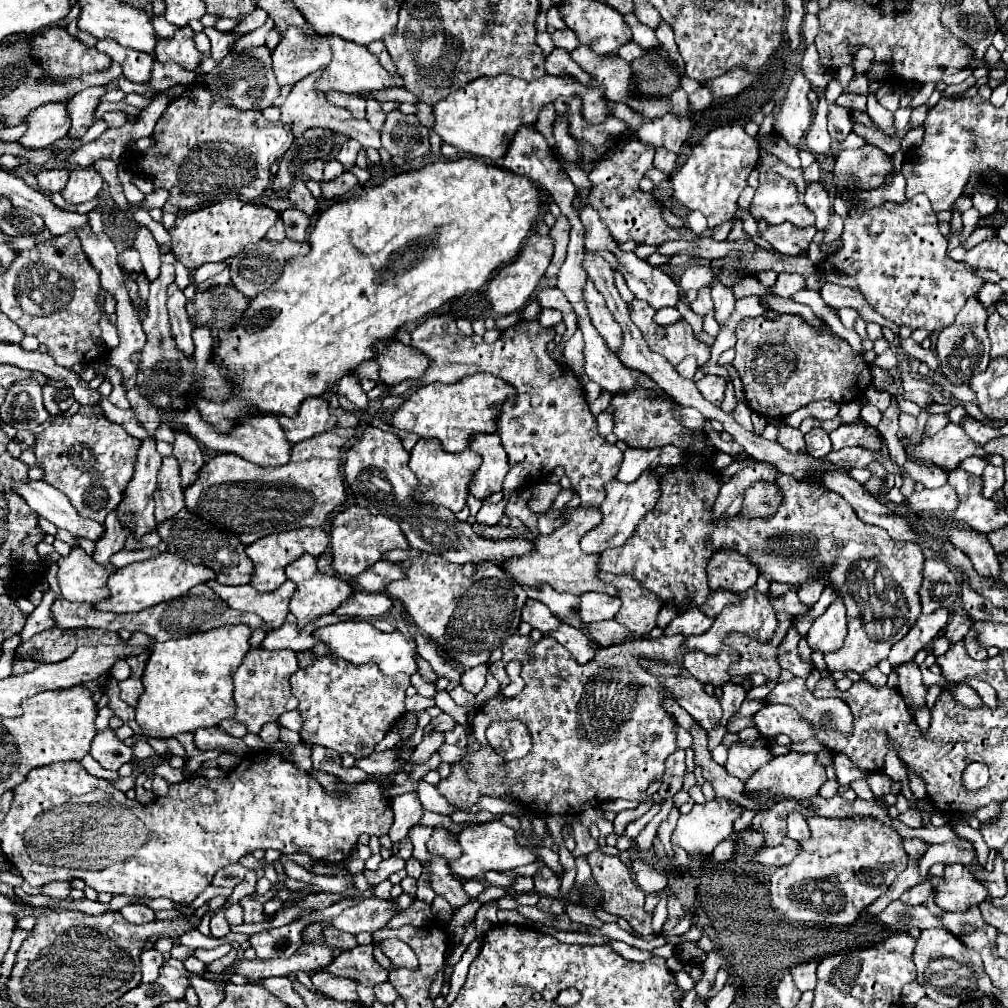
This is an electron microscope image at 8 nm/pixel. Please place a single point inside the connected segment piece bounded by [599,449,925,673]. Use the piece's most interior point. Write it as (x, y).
(814, 532)

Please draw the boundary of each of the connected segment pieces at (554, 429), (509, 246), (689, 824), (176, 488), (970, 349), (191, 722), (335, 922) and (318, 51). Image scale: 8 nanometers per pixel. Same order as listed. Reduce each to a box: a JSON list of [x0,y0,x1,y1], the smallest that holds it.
[[411,315,623,525],[197,157,543,433],[671,801,741,857],[155,457,183,523],[935,297,991,385],[135,625,251,739],[329,897,393,933],[273,25,331,87]]

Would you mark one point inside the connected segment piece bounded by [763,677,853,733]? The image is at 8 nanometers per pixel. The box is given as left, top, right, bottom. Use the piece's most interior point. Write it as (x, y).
(831, 713)

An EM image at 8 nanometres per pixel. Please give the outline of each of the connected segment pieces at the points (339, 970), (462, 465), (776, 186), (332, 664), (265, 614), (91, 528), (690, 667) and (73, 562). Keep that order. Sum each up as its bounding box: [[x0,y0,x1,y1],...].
[[327,945,389,1007],[409,441,481,513],[751,171,815,227],[291,657,409,759],[211,581,295,629],[11,481,103,541],[683,649,739,687],[57,547,115,603]]

